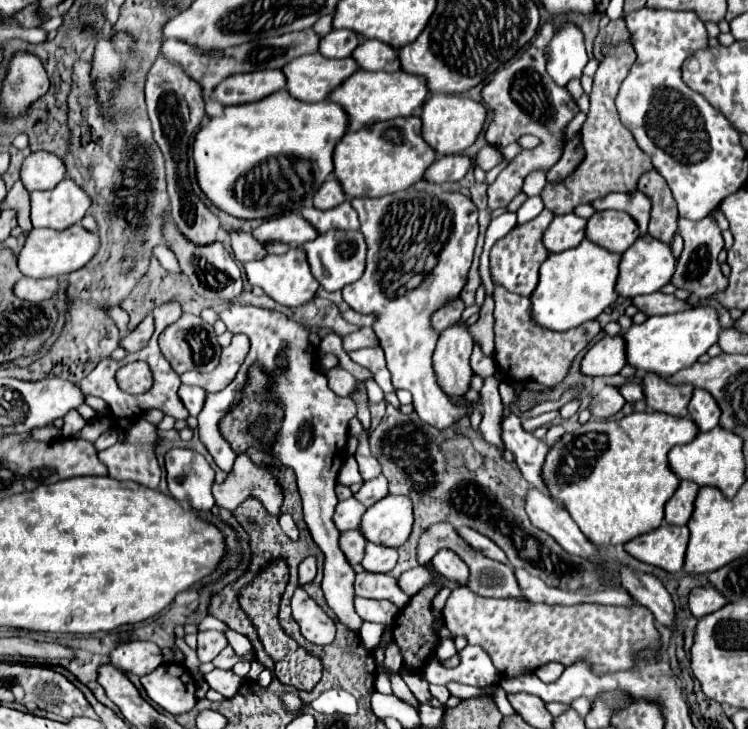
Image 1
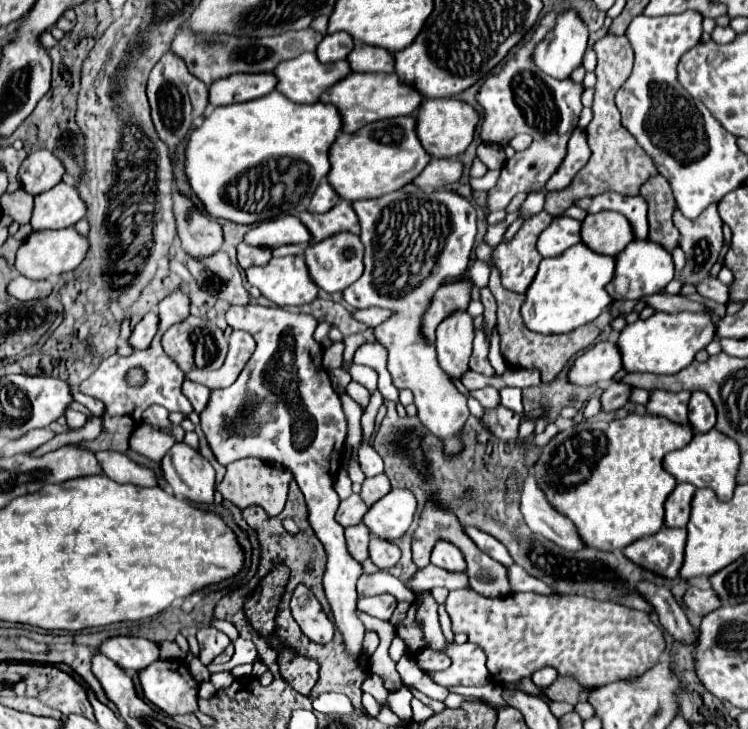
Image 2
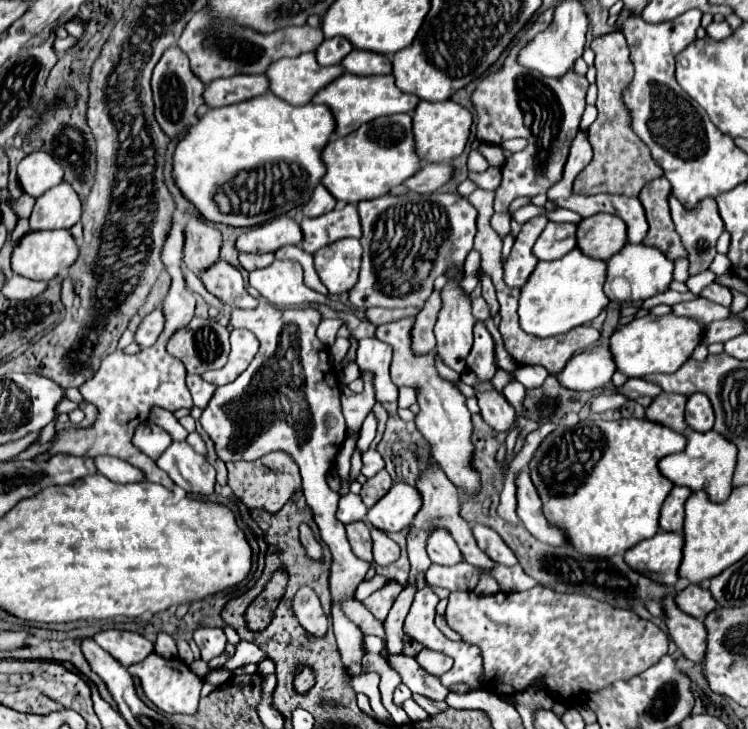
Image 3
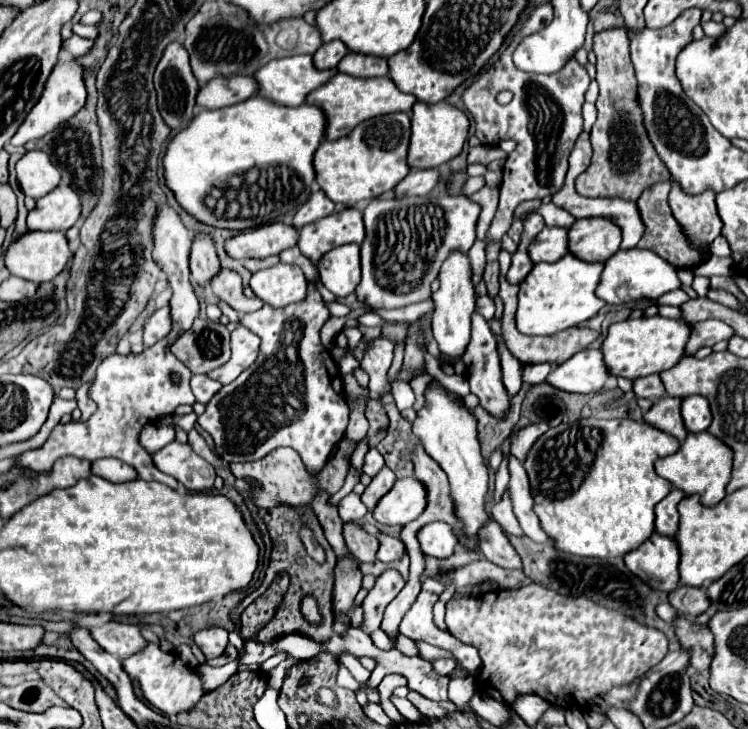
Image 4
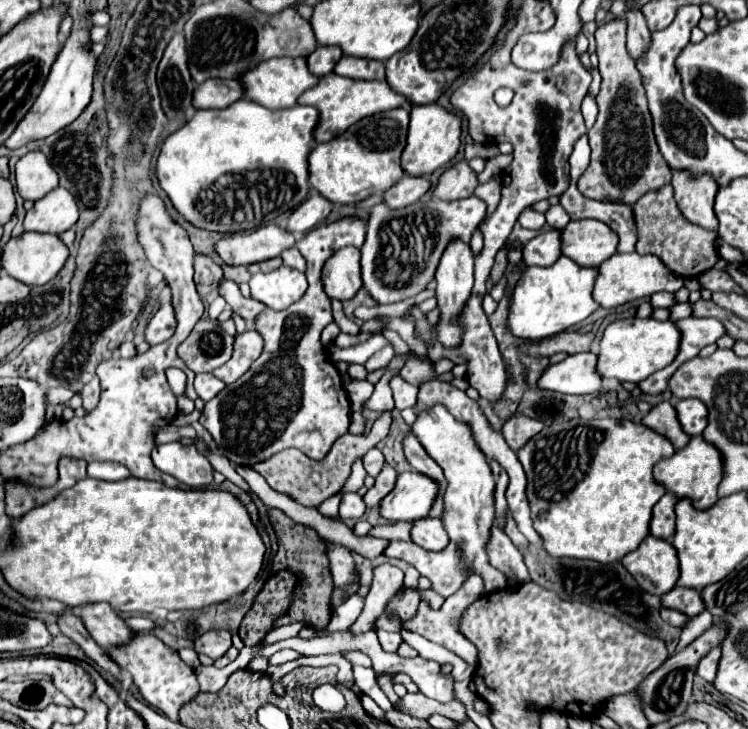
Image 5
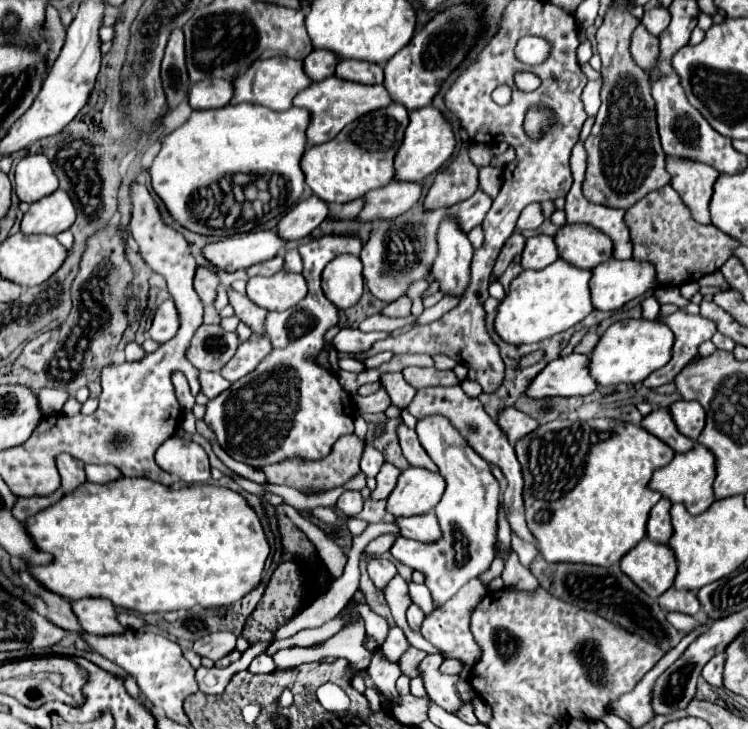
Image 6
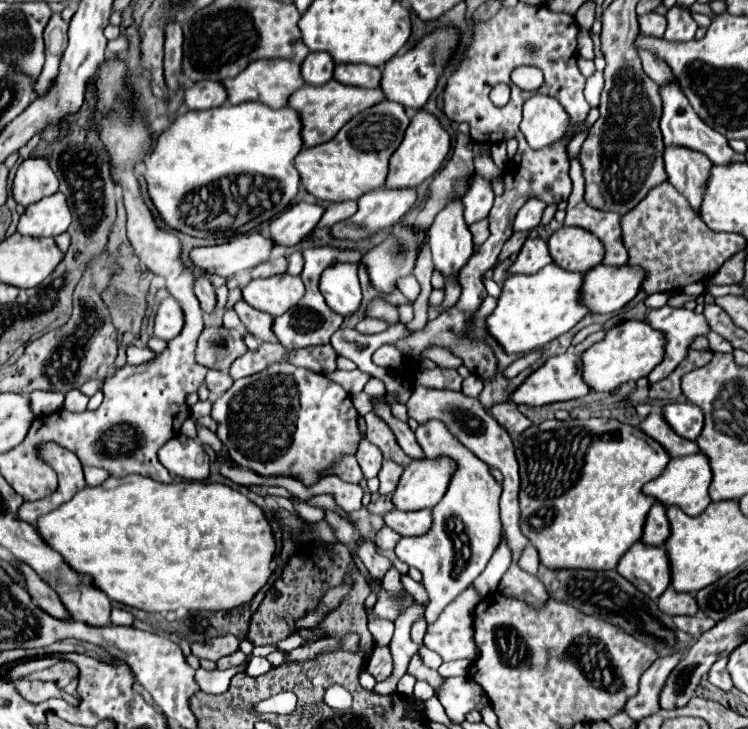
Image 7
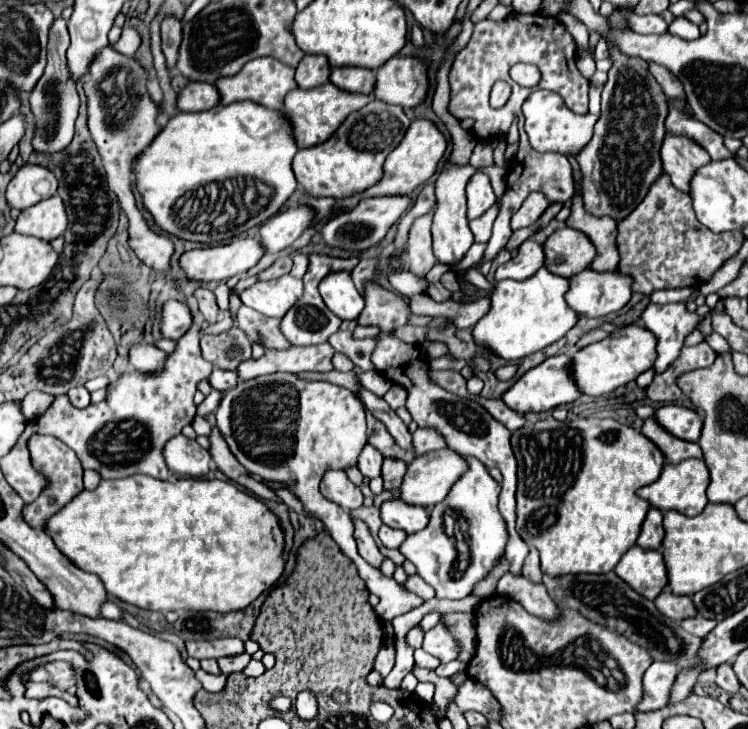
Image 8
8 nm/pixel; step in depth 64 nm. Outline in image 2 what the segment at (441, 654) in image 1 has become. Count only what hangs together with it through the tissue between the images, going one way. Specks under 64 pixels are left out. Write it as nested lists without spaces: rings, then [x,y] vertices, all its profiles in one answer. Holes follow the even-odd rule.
[[[441,604],[438,606],[438,614],[439,614],[439,622],[441,625],[442,632],[446,638],[446,640],[451,643],[454,641],[454,634],[451,630],[451,621],[446,613],[445,605]]]

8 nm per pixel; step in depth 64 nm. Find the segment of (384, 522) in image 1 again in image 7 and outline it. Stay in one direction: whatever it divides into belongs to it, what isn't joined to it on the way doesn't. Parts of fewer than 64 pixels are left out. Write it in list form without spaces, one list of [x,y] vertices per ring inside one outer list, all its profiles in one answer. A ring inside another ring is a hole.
[[[414,460],[402,474],[396,492],[392,494],[392,504],[400,512],[414,512],[424,508],[434,508],[442,500],[448,480],[452,476],[452,460]]]

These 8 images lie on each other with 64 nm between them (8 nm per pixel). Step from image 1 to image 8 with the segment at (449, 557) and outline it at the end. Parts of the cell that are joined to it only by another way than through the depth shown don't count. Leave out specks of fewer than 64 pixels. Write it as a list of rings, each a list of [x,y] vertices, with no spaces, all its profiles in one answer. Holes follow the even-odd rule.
[[[400,500],[384,502],[380,506],[380,516],[382,516],[382,522],[386,526],[404,530],[408,534],[420,532],[424,526],[428,526],[428,520],[430,520],[430,514],[426,512],[426,508],[408,506],[408,504],[400,502]]]

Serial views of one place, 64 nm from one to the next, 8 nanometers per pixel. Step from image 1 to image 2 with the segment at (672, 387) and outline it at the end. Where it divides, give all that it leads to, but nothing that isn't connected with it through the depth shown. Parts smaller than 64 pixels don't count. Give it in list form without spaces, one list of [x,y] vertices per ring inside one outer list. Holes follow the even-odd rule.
[[[652,390],[646,408],[650,414],[664,416],[678,424],[686,424],[688,422],[688,400],[690,400],[688,390],[680,390],[680,392]]]

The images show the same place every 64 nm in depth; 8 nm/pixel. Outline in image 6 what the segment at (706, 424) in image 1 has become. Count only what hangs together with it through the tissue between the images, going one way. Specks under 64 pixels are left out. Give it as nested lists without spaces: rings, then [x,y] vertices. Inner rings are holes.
[[[678,400],[670,406],[670,412],[672,412],[672,418],[674,418],[678,430],[696,442],[696,438],[700,436],[700,432],[704,428],[704,420],[706,420],[704,408],[698,402]]]

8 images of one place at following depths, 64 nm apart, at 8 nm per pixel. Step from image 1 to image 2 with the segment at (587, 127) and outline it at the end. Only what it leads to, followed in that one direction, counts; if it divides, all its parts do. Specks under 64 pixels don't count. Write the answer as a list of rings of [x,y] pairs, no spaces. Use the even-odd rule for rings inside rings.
[[[604,36],[594,44],[594,52],[598,56],[598,66],[596,66],[596,86],[594,86],[594,104],[592,104],[592,120],[586,126],[586,142],[590,146],[590,160],[588,164],[574,176],[568,188],[560,192],[546,192],[546,206],[544,210],[552,216],[560,216],[572,202],[580,198],[590,198],[598,196],[604,192],[618,192],[624,196],[636,196],[644,180],[656,174],[656,166],[652,164],[652,158],[638,146],[636,138],[622,126],[620,122],[620,112],[614,104],[614,94],[618,88],[626,82],[626,78],[632,74],[632,48],[628,44],[626,36]]]

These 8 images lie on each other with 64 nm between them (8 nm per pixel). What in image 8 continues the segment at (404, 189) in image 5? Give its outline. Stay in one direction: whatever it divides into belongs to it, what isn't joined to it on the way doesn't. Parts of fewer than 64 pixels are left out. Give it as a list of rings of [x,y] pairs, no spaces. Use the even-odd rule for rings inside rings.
[[[374,196],[374,198],[362,198],[360,204],[350,210],[348,214],[342,214],[334,220],[330,220],[324,230],[322,230],[322,238],[328,246],[336,246],[336,248],[344,248],[350,252],[356,250],[364,250],[370,248],[374,244],[378,244],[388,228],[398,222],[398,218],[402,218],[402,214],[410,208],[410,196]]]

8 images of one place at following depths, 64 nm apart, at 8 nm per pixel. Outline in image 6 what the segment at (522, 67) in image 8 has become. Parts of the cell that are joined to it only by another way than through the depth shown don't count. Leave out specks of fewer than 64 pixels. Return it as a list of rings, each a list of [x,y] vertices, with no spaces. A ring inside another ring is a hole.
[[[518,72],[514,77],[516,87],[523,91],[533,91],[540,85],[540,79],[531,72]]]

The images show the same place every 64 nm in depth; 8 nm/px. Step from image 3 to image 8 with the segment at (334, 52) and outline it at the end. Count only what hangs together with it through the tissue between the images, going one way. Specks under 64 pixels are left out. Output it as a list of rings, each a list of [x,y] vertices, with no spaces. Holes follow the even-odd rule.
[[[306,54],[296,68],[296,82],[300,88],[316,88],[328,82],[328,72],[332,72],[332,68],[326,56]]]

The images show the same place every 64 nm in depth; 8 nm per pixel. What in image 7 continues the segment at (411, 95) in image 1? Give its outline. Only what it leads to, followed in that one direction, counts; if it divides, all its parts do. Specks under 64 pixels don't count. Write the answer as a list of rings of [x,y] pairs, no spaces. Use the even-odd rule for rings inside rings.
[[[330,80],[328,84],[322,86],[302,86],[290,96],[288,106],[292,106],[296,112],[300,112],[302,118],[302,140],[304,146],[318,146],[336,136],[336,132],[358,112],[376,106],[384,100],[382,88],[348,88],[344,84],[336,84],[336,80]]]

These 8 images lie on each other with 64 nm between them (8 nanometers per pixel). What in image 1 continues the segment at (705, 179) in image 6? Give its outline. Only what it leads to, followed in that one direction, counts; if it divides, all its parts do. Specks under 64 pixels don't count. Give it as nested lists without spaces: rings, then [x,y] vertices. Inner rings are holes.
[[[710,216],[700,220],[700,222],[680,218],[678,220],[678,230],[680,230],[682,238],[684,238],[684,250],[682,250],[682,254],[678,258],[676,272],[674,272],[670,282],[676,288],[688,290],[690,294],[700,296],[700,298],[706,298],[706,296],[710,296],[710,294],[714,294],[718,290],[724,290],[726,276],[722,274],[720,264],[718,264],[718,254],[724,248],[724,240],[722,240],[722,234],[720,234],[720,228],[716,226],[716,222]]]

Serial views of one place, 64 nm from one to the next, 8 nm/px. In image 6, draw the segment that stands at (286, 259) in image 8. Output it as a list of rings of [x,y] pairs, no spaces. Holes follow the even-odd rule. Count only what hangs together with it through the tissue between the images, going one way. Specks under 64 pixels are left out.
[[[276,256],[276,258],[272,258],[272,260],[268,260],[268,262],[254,264],[254,266],[248,268],[246,272],[248,272],[248,276],[272,276],[272,274],[276,274],[278,270],[282,270],[282,266],[284,266],[284,258],[282,258],[282,256]]]

